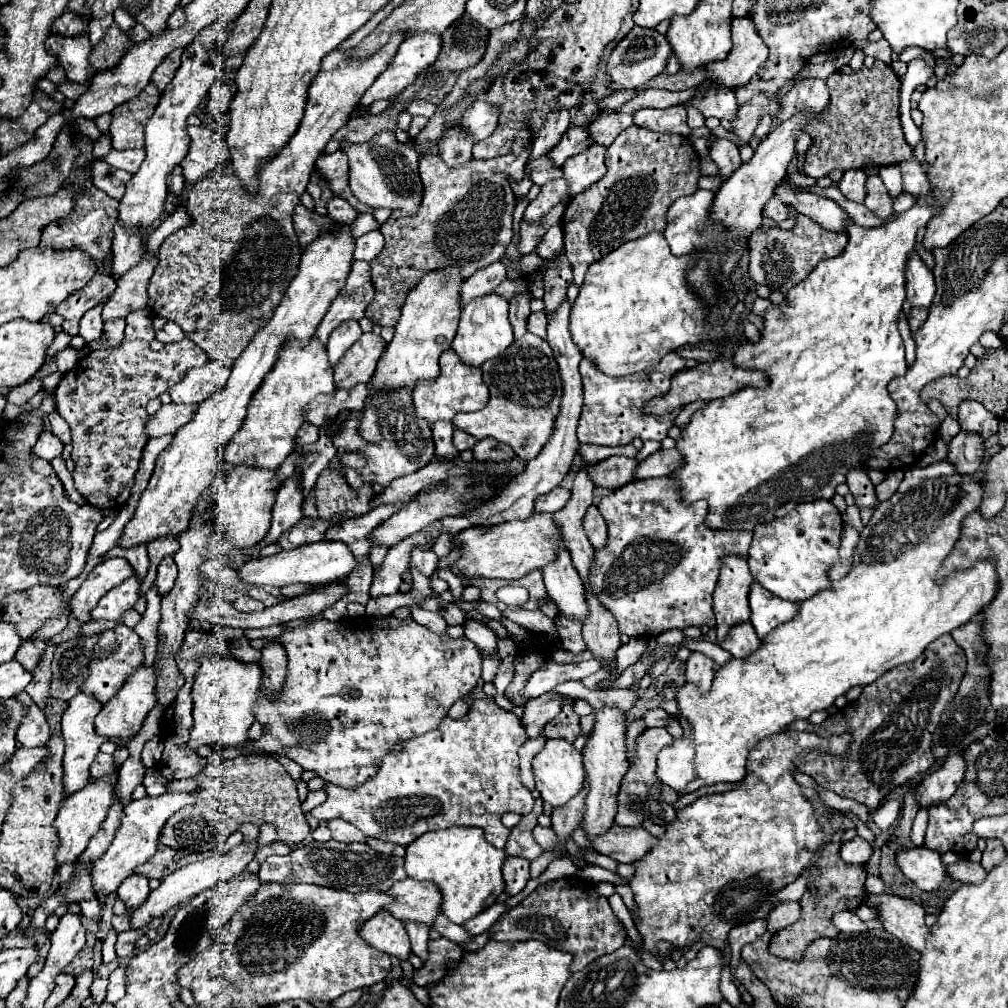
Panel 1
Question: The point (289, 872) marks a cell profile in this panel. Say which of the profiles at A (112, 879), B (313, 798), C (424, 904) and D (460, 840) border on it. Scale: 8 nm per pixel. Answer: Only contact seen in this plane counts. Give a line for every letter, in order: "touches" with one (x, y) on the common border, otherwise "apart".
A: apart
B: apart
C: touches (394, 883)
D: touches (404, 867)

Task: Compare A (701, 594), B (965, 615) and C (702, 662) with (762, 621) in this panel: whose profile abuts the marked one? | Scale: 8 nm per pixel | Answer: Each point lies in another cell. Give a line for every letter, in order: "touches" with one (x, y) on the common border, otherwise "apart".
A: apart
B: touches (783, 623)
C: apart

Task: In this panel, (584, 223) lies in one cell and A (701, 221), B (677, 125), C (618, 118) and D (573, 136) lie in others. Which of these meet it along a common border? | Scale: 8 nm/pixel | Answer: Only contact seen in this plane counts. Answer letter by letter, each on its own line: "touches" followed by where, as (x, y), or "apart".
A: touches (672, 204)
B: touches (660, 132)
C: touches (619, 133)
D: apart

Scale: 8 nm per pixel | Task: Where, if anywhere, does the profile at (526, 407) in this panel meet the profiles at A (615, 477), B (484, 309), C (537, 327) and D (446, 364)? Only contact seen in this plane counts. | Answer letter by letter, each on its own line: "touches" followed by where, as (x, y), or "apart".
A: apart
B: touches (498, 356)
C: touches (536, 335)
D: touches (486, 402)

